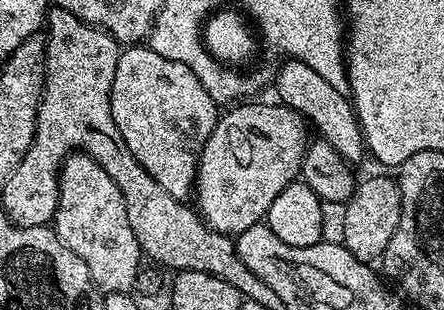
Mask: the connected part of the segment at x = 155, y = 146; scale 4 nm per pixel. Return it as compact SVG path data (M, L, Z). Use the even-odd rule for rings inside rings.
M149 45L126 46L118 54L115 65L111 117L115 117L115 125L135 161L139 161L171 197L188 200L195 191L201 151L219 118L218 104L213 102L192 69L160 56Z

